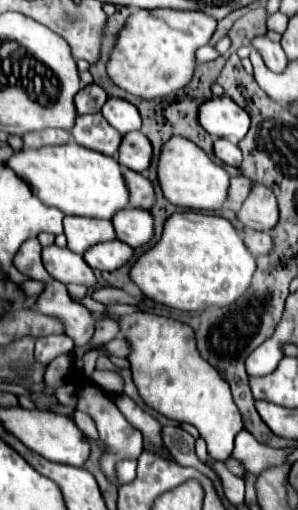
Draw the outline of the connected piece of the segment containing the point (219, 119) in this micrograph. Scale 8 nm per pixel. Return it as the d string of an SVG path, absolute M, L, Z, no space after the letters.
M227 95L211 97L209 101L205 101L199 109L197 119L209 135L223 137L235 143L247 135L251 123L249 115Z

